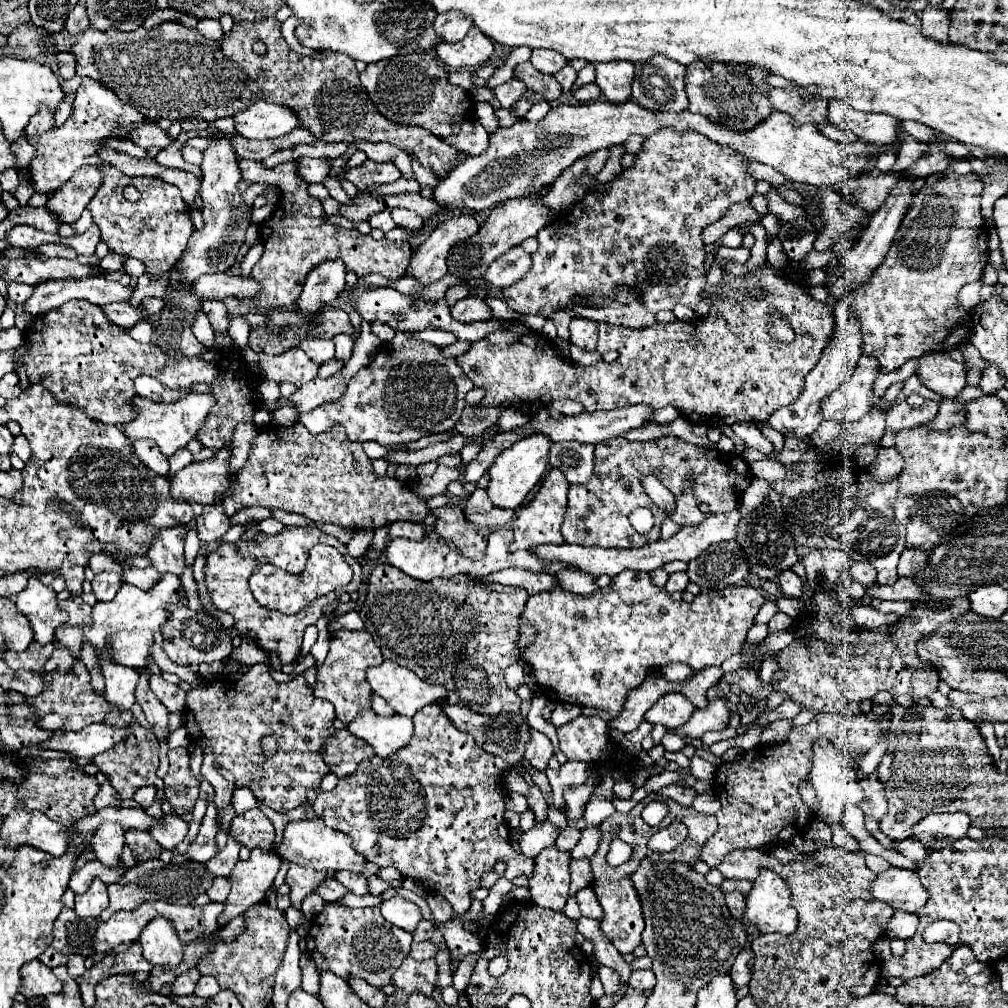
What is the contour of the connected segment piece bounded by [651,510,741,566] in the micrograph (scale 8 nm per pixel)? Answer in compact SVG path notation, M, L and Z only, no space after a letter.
M737 510L725 512L725 514L713 514L699 526L681 528L669 540L659 538L659 540L651 542L651 554L653 554L655 564L663 566L673 560L691 562L707 546L723 542L723 540L733 540L739 518L741 516L737 514Z

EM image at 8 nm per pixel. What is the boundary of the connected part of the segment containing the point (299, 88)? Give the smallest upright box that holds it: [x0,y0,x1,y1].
[51,18,469,178]

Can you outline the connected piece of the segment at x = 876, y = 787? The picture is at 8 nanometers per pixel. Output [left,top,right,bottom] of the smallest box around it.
[861,774,887,820]

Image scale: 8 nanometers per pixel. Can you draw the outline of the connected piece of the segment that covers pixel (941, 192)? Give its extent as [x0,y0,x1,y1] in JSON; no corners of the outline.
[853,174,989,372]

